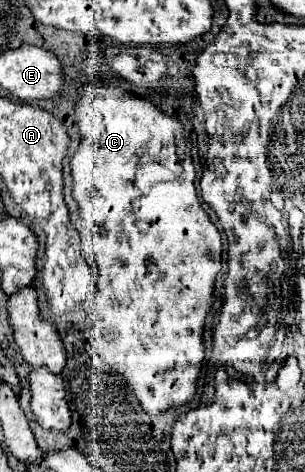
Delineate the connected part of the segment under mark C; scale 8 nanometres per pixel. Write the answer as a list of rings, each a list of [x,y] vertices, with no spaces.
[[[85,84],[75,94],[75,112],[73,118],[81,132],[81,142],[71,158],[71,176],[73,176],[73,198],[79,204],[79,214],[83,220],[83,230],[77,230],[81,238],[82,256],[85,256],[91,269],[98,270],[97,292],[95,294],[95,306],[93,306],[93,320],[91,328],[87,328],[85,338],[87,342],[97,350],[97,354],[107,362],[107,366],[123,376],[123,380],[129,384],[137,400],[141,402],[143,410],[149,414],[159,414],[171,406],[181,406],[189,402],[195,394],[195,382],[199,376],[201,362],[205,358],[203,346],[201,346],[201,334],[205,316],[211,310],[213,304],[213,286],[215,276],[221,270],[221,234],[207,216],[207,212],[201,208],[201,202],[197,198],[195,190],[195,166],[191,158],[191,140],[189,132],[183,128],[183,124],[177,118],[167,116],[159,106],[155,106],[151,100],[143,96],[135,96],[123,88],[111,88],[105,84]]]

